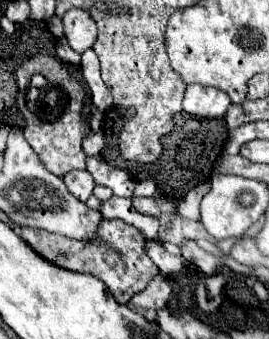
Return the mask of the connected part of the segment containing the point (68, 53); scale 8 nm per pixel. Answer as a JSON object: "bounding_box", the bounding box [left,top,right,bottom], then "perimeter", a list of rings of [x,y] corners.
{"bounding_box":[56,38,81,65],"perimeter":[[[61,38],[57,41],[56,54],[61,60],[67,63],[74,65],[80,64],[81,56],[69,46],[65,38]]]}

